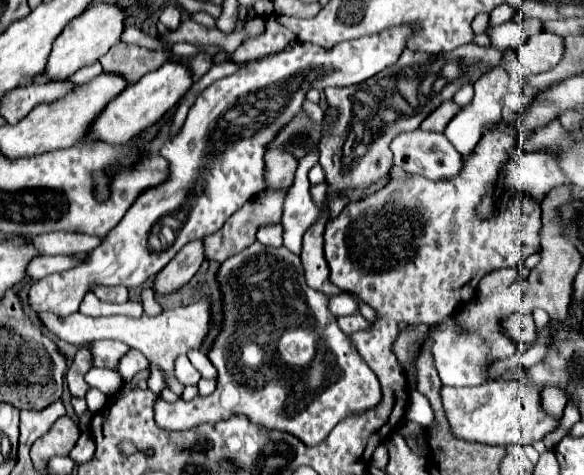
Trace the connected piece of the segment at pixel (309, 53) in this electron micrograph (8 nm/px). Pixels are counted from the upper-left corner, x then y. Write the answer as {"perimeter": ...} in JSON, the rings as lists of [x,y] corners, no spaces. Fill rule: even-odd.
{"perimeter":[[[397,26],[377,36],[341,42],[331,50],[311,42],[297,42],[279,54],[241,64],[235,74],[213,82],[197,96],[179,134],[161,148],[163,158],[171,164],[169,178],[137,198],[123,220],[103,238],[103,244],[89,252],[85,264],[37,280],[29,290],[31,308],[35,312],[69,316],[79,310],[83,296],[93,284],[137,288],[155,278],[187,242],[217,232],[235,210],[265,186],[265,146],[275,138],[279,126],[285,126],[301,112],[305,94],[311,88],[353,86],[375,76],[397,62],[409,34],[407,26]],[[183,206],[187,206],[187,220],[177,232],[173,246],[159,252],[151,250],[149,232],[155,222],[167,214],[177,214]]]}

